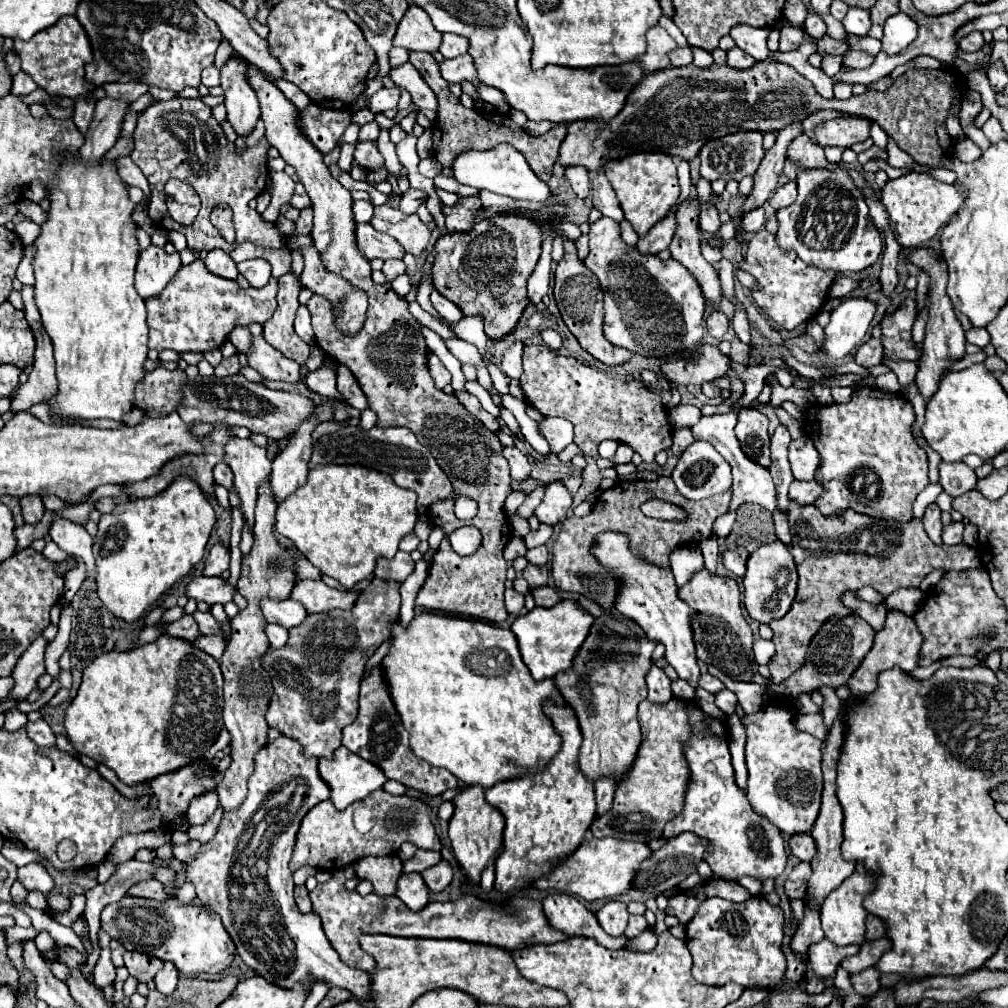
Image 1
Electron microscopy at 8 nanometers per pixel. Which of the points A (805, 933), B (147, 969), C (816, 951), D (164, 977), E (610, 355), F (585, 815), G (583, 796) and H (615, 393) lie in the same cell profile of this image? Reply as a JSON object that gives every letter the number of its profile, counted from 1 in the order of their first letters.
{"A":1,"B":2,"C":3,"D":4,"E":5,"F":6,"G":6,"H":7}

